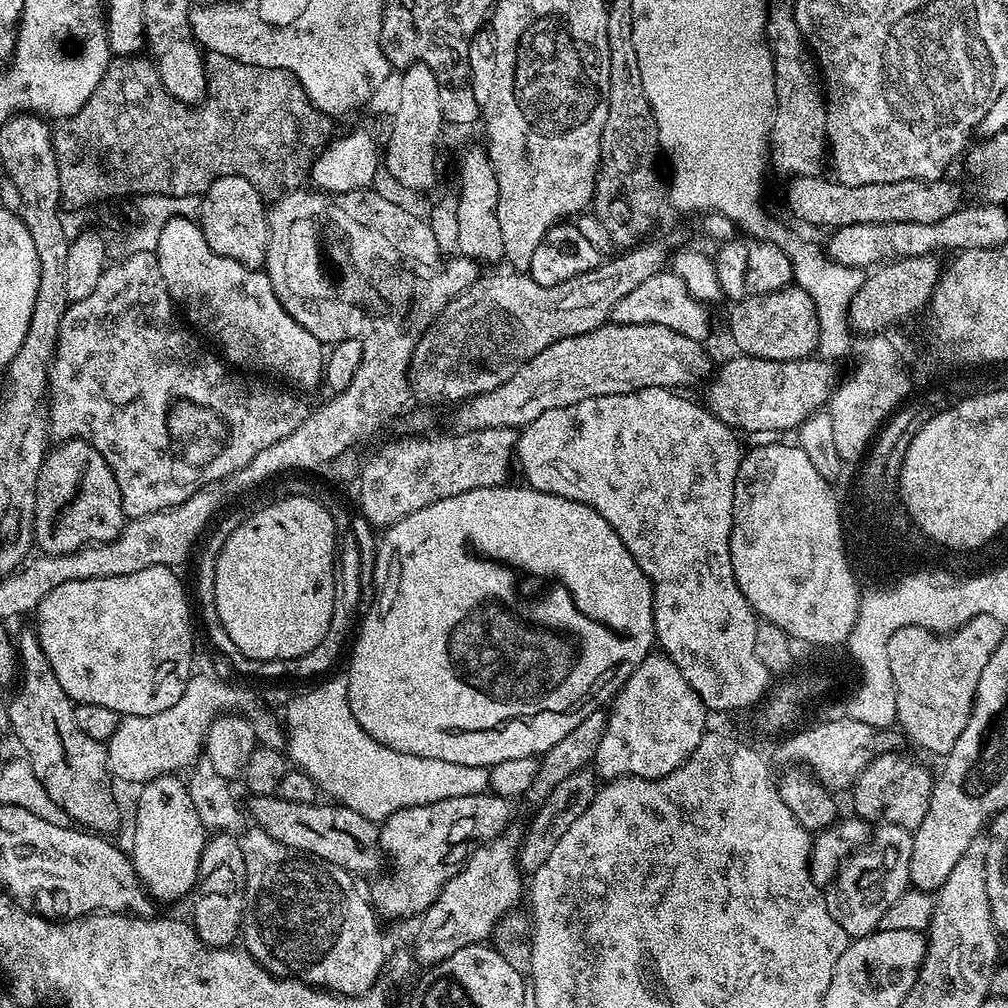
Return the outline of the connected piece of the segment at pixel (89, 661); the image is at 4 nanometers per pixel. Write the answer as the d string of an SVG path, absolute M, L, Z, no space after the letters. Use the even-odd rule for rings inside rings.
M146 566L146 570L134 570L134 574L122 574L114 578L90 578L89 580L75 580L62 582L62 586L54 586L46 598L36 608L34 631L42 650L46 650L46 658L50 658L50 666L54 666L54 674L62 690L76 704L93 704L106 706L106 710L119 712L125 716L149 716L158 714L162 710L170 710L178 698L182 698L182 690L186 690L186 682L193 675L192 668L192 612L188 609L188 596L184 593L184 584L175 576L176 572L166 566Z

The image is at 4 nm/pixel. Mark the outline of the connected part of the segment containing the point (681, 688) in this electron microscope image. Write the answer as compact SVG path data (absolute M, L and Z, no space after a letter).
M649 654L627 675L628 681L612 700L612 712L607 713L608 725L596 751L594 768L604 782L623 776L657 780L670 774L694 754L709 727L709 709L705 708L690 682L682 678L670 657Z

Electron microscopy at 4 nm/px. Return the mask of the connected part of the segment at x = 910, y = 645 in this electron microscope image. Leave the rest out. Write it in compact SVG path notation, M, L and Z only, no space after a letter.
M978 614L978 618L970 618L970 622L947 634L932 632L923 624L907 624L892 629L888 643L890 678L894 682L896 724L905 737L908 735L918 747L933 752L937 758L943 758L950 750L954 750L958 734L962 734L962 730L966 730L966 722L970 722L978 690L978 678L982 678L982 670L986 670L990 654L998 650L998 642L1002 642L1004 631L1006 631L1005 621L990 618L990 614Z

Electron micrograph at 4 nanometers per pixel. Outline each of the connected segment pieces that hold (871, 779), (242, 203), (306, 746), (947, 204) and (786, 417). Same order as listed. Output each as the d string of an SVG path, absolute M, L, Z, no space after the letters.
M896 750L883 752L861 770L860 777L850 788L851 811L862 820L915 830L918 826L922 826L922 818L926 818L934 776L918 761L907 760L906 757L899 756L900 754Z
M223 176L211 184L199 201L201 202L200 216L198 215L198 223L201 230L204 231L204 237L210 250L222 254L222 258L234 258L234 262L247 268L263 269L267 261L267 242L270 233L270 216L266 211L266 204L264 208L263 198L265 197L262 192L250 182L246 182L246 178Z
M333 675L331 678L328 678L333 678L333 680L325 679L323 682L320 682L325 682L325 684L320 684L317 688L312 688L309 692L302 693L301 696L300 694L293 695L292 700L287 704L286 711L283 713L285 716L282 716L283 723L286 725L286 752L290 757L291 763L299 771L305 772L316 783L317 789L323 795L324 792L328 795L325 797L331 798L337 804L343 804L344 807L354 810L358 814L362 814L362 818L373 822L383 822L396 811L406 810L410 807L426 806L428 803L440 802L448 798L465 798L466 795L482 795L489 791L489 769L483 768L482 766L462 766L458 762L442 762L442 758L422 758L414 754L402 754L398 750L394 750L390 746L386 746L382 742L370 738L370 734L366 734L366 730L362 730L362 726L358 726L358 718L354 718L354 714L350 710L347 679L343 675L335 676Z
M794 176L788 183L788 208L797 221L810 223L813 229L835 230L859 224L894 222L942 222L965 203L960 188L949 178L874 182L870 186L846 186L835 178Z
M743 354L733 355L733 360L728 360L724 365L715 369L714 375L707 381L706 387L708 389L704 392L703 403L706 405L709 412L717 416L721 422L730 429L735 430L737 433L745 434L744 432L788 432L791 430L799 429L800 425L808 419L809 416L815 412L821 411L829 403L829 399L833 393L833 389L838 384L838 377L831 363L821 358L805 358L803 360L763 360L762 358L754 358L753 356L746 356Z

